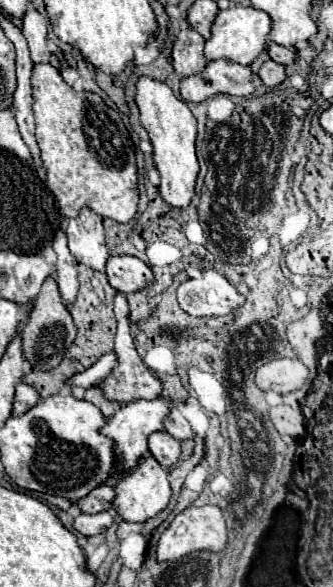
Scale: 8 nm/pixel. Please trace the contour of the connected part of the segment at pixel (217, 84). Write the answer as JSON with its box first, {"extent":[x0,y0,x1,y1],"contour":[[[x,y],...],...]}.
{"extent":[181,59,255,101],"contour":[[[217,59],[207,65],[199,75],[191,75],[181,83],[181,97],[185,101],[205,101],[217,93],[233,97],[249,97],[255,91],[253,71],[249,65]]]}

